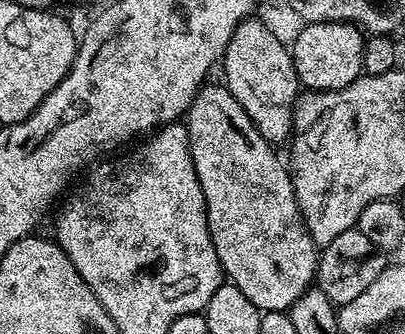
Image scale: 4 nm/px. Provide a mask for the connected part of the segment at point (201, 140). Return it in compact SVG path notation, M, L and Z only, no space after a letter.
M206 83L195 95L183 124L189 132L191 159L195 163L195 175L203 187L203 199L207 211L207 223L211 239L215 243L215 255L219 255L221 272L255 307L266 313L284 313L289 310L314 284L317 275L319 247L311 239L301 218L301 209L295 199L293 177L284 160L277 158L278 150L269 144L251 123L247 111L239 107L239 99L231 95L224 84Z

